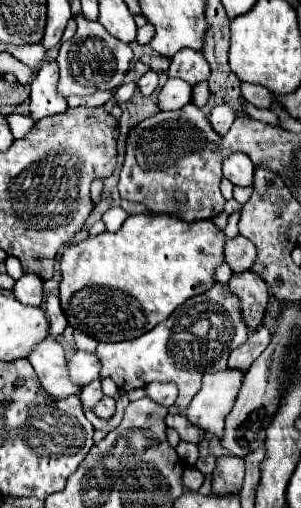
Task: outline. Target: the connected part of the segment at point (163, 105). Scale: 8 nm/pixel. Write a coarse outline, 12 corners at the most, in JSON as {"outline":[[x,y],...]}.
{"outline":[[169,78],[157,96],[159,110],[179,110],[193,88]]}

